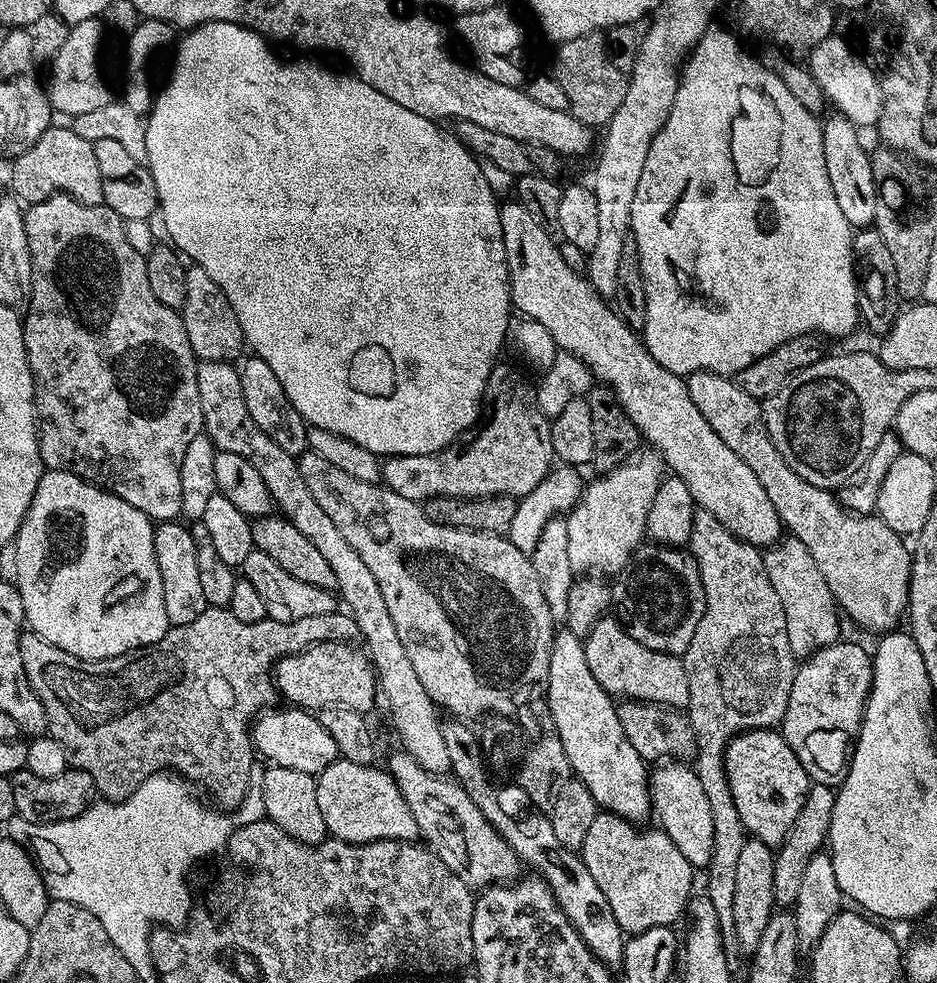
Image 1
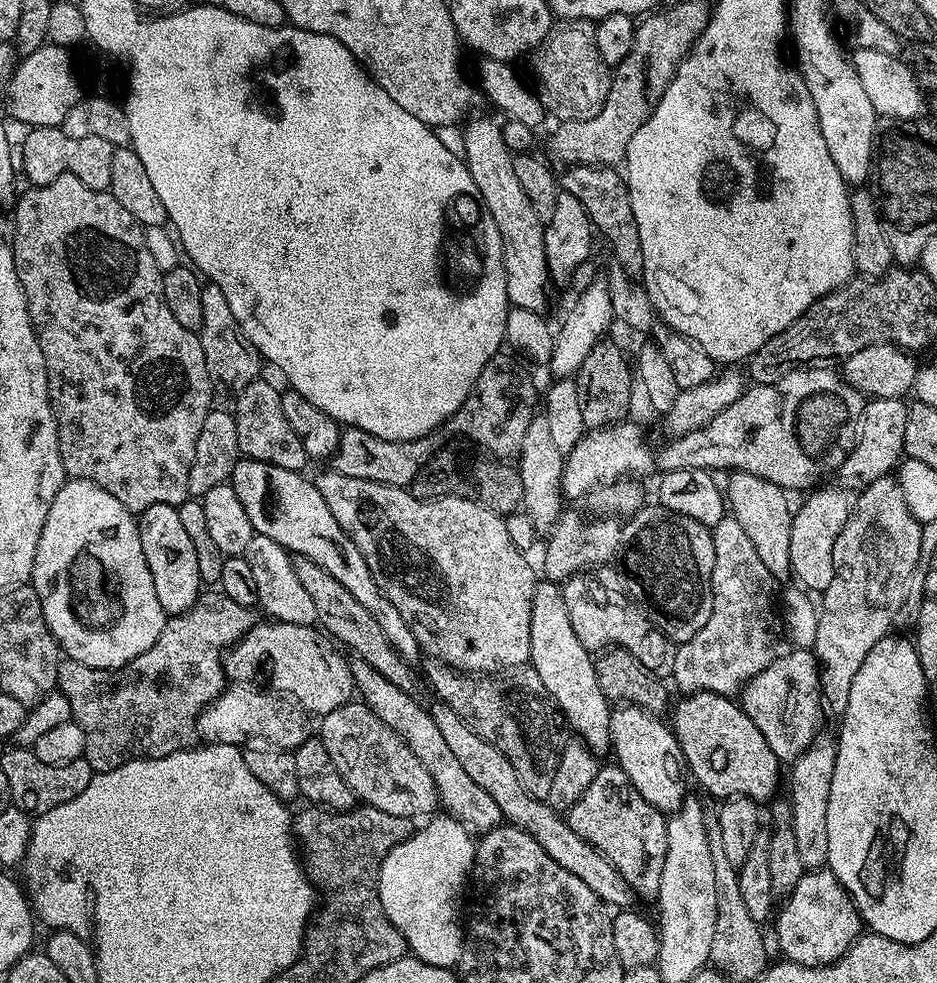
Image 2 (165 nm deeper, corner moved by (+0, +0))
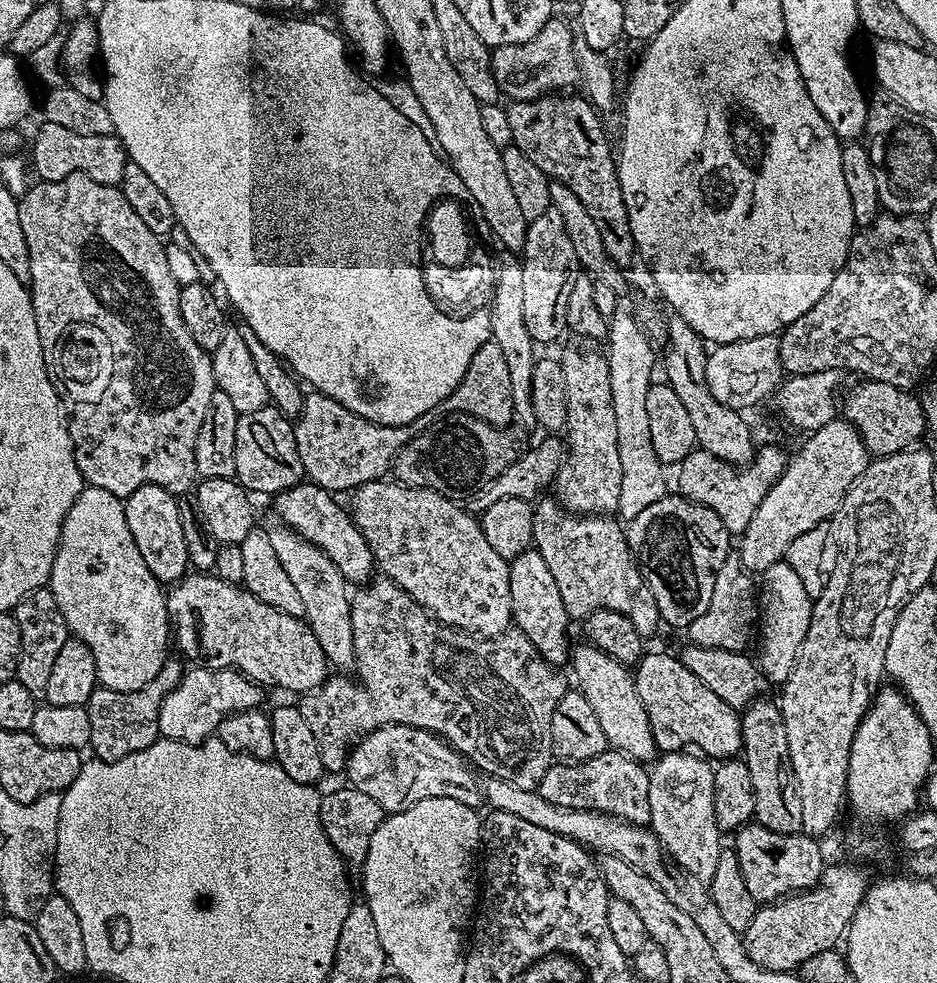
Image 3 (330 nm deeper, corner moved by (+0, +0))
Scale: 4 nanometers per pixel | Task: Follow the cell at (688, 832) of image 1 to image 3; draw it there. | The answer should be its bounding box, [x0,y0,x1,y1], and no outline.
[570,642,658,762]

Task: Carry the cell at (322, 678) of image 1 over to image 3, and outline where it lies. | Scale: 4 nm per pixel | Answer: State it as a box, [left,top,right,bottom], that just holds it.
[166,574,330,694]

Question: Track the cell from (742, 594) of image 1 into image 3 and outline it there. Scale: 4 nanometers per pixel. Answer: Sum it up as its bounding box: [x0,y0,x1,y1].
[687,554,757,652]

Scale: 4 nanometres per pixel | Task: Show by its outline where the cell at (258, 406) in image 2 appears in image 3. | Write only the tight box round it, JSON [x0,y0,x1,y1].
[234,406,305,494]

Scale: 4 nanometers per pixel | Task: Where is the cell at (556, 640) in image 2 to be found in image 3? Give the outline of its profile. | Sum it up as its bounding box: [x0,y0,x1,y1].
[510,550,570,666]

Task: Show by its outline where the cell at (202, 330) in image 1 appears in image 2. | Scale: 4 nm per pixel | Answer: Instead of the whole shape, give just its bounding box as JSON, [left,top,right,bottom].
[198,282,261,394]

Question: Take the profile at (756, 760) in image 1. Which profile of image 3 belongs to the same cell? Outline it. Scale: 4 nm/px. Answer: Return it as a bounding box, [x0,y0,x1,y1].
[634,651,741,762]

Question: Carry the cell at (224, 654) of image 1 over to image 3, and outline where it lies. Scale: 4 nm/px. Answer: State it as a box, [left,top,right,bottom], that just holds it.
[87,658,182,760]

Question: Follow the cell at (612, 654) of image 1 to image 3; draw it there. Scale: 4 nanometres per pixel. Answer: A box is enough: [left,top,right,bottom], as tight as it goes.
[532,498,662,638]

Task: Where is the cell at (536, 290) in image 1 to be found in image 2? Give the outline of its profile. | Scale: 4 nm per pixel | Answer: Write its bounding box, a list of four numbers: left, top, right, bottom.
[462,120,550,313]

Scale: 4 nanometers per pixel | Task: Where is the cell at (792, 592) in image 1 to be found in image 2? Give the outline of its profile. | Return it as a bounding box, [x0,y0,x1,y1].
[726,471,793,578]

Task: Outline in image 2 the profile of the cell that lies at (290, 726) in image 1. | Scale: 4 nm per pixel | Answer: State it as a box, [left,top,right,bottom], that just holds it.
[198,683,309,750]

